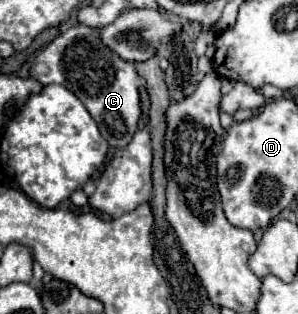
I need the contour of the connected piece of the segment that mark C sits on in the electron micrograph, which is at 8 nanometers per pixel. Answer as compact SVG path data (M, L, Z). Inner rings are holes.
M73 25L59 33L49 45L39 51L29 69L29 77L37 79L41 85L59 83L75 93L99 125L105 141L115 149L125 147L137 131L141 105L135 65L131 61L119 59L115 51L103 45L103 41L99 39L99 29Z

